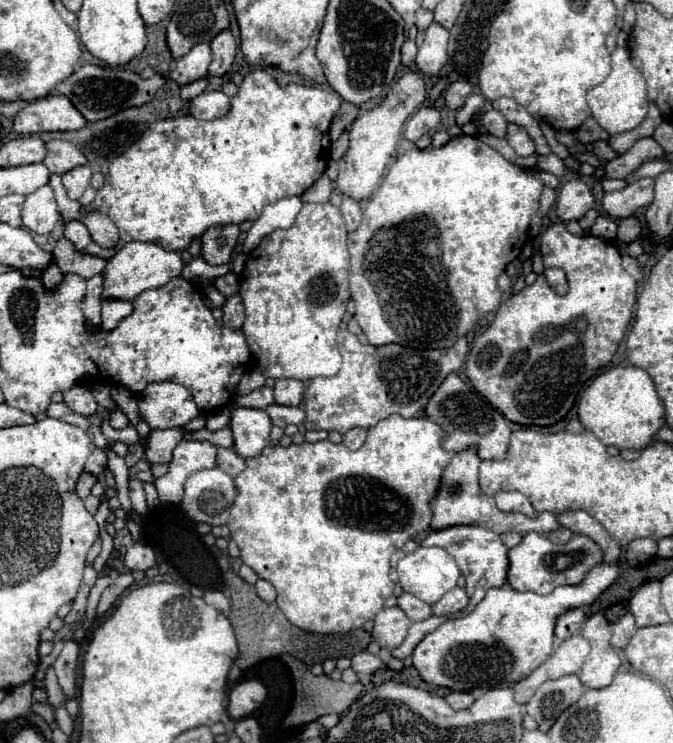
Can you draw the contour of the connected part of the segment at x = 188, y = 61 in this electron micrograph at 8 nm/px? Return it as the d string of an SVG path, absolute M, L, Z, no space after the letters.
M200 43L190 53L186 53L184 57L180 57L172 63L172 69L168 71L168 77L172 81L176 81L178 85L188 85L192 81L198 81L198 79L206 77L210 63L210 45Z

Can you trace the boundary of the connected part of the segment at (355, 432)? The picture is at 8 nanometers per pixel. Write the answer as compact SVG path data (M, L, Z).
M354 427L344 435L344 445L348 449L360 449L364 441L366 441L366 429L360 429L360 427Z

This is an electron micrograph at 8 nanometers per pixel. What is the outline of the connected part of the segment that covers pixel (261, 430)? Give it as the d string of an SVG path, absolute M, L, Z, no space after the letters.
M236 409L230 427L234 437L234 451L244 459L260 455L262 449L270 445L272 425L268 413L262 409Z

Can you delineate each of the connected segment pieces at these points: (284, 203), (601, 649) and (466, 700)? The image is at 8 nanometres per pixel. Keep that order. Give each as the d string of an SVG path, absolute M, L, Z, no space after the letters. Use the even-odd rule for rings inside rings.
M284 197L280 201L268 203L262 209L262 215L252 223L252 229L246 235L244 247L246 253L250 253L254 247L258 247L258 243L270 235L276 229L288 229L294 225L296 215L302 209L302 199L300 197Z
M586 621L580 635L590 643L590 655L580 669L580 681L588 689L604 689L620 667L618 653L610 647L608 621Z
M450 693L450 695L446 697L446 701L448 701L448 705L450 705L452 709L460 711L460 709L468 709L468 707L474 703L474 697L472 697L470 693Z

